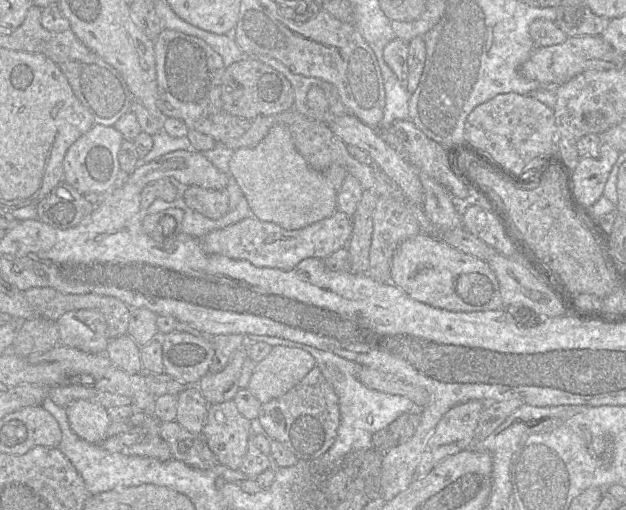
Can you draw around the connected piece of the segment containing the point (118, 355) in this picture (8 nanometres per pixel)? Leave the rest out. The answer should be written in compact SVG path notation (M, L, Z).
M129 334L111 339L104 354L115 366L128 374L143 373L141 347Z

